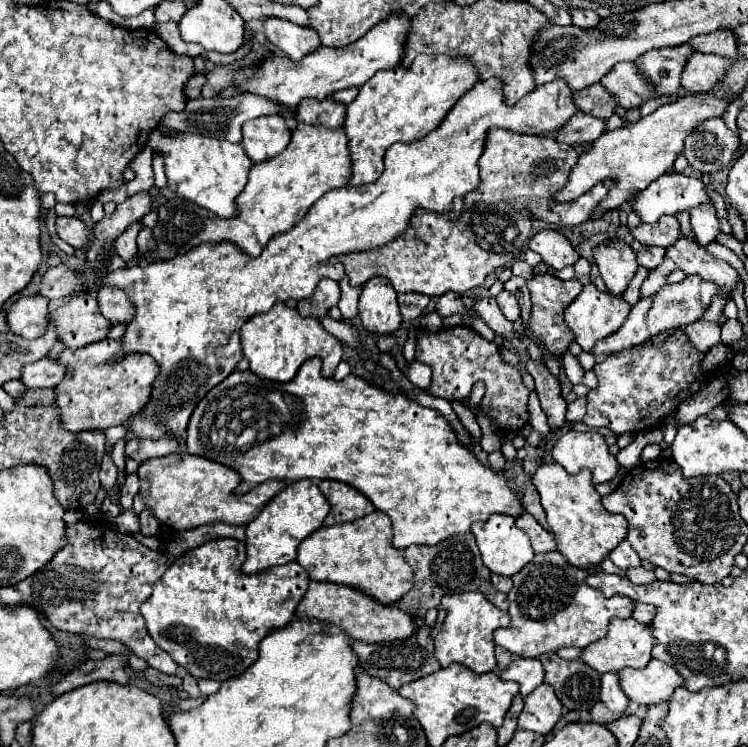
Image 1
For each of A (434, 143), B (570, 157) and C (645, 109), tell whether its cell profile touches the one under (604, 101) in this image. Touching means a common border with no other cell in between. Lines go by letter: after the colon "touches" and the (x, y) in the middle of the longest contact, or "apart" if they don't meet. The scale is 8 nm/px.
A: touches (575, 102)
B: apart
C: apart

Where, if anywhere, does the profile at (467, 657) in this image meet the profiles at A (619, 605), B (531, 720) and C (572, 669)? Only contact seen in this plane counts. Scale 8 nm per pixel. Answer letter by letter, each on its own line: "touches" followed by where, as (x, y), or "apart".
A: touches (501, 627)
B: apart
C: apart

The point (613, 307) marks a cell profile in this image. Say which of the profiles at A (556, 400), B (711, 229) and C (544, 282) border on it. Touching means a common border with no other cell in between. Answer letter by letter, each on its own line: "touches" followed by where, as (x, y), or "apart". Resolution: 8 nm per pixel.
A: apart
B: apart
C: touches (566, 308)

